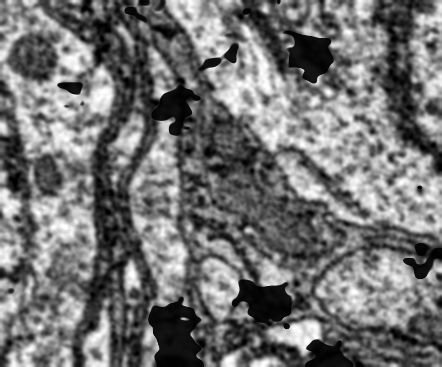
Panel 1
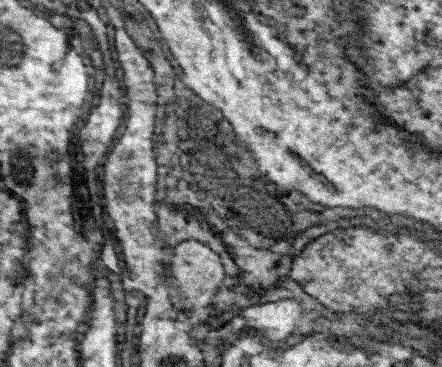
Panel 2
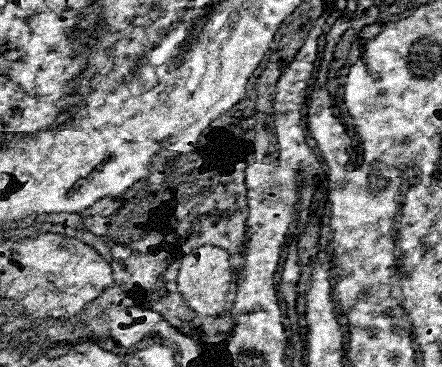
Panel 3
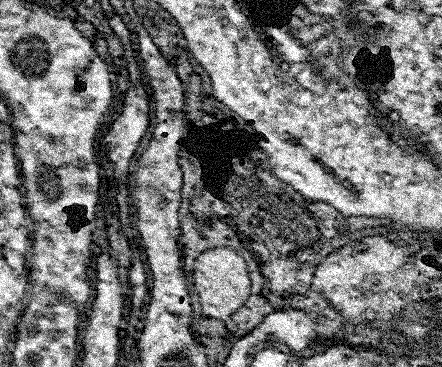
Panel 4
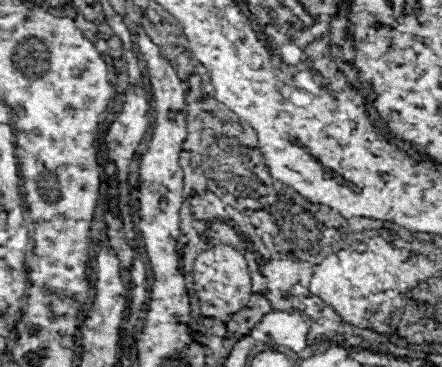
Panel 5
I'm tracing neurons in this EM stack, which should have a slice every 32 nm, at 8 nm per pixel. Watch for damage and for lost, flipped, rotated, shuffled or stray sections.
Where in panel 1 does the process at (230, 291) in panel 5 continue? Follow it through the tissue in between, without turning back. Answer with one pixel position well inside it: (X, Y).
(220, 286)

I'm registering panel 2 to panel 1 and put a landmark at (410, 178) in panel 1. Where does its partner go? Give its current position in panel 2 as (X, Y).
(385, 155)

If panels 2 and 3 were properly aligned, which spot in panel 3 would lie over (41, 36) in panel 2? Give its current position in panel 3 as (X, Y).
(390, 46)

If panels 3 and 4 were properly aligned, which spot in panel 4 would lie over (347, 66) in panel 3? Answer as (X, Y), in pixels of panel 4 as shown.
(109, 64)

